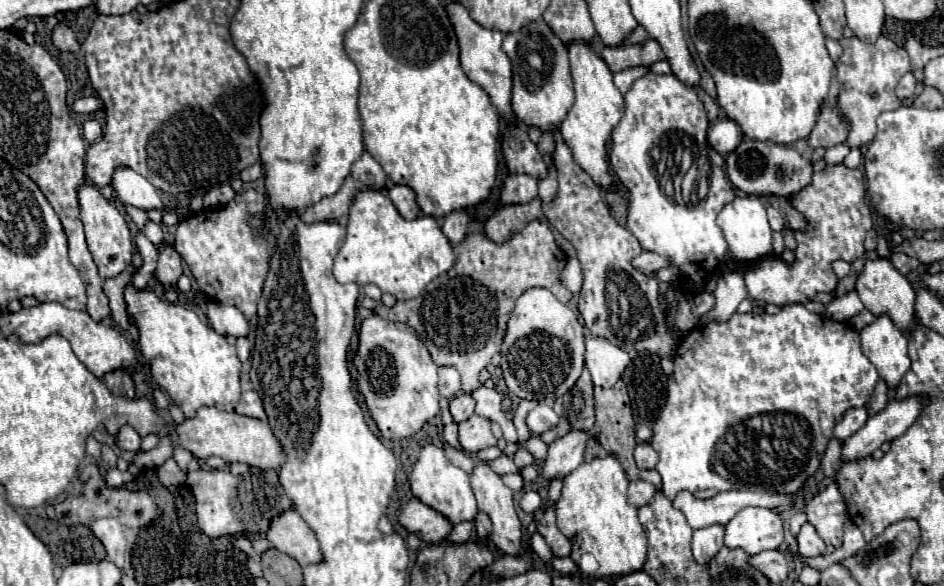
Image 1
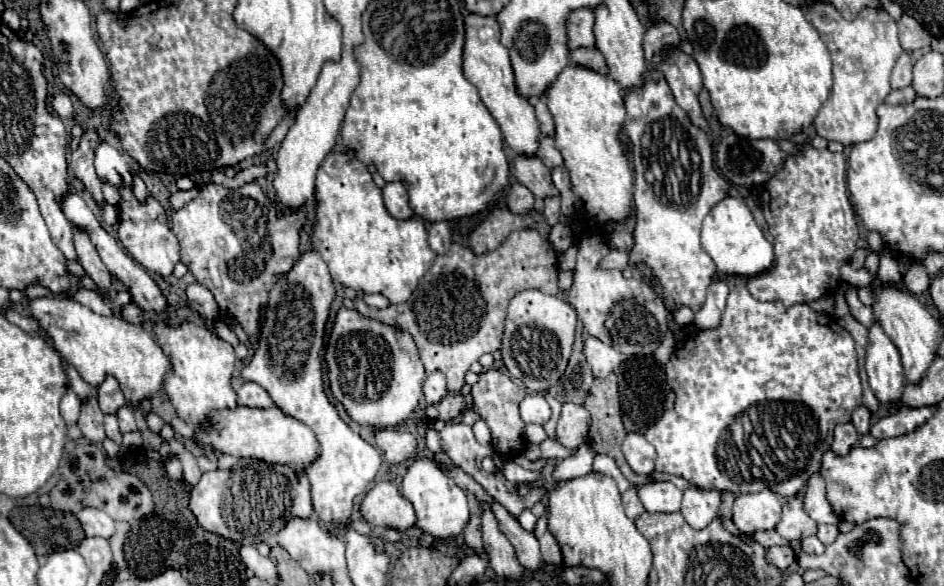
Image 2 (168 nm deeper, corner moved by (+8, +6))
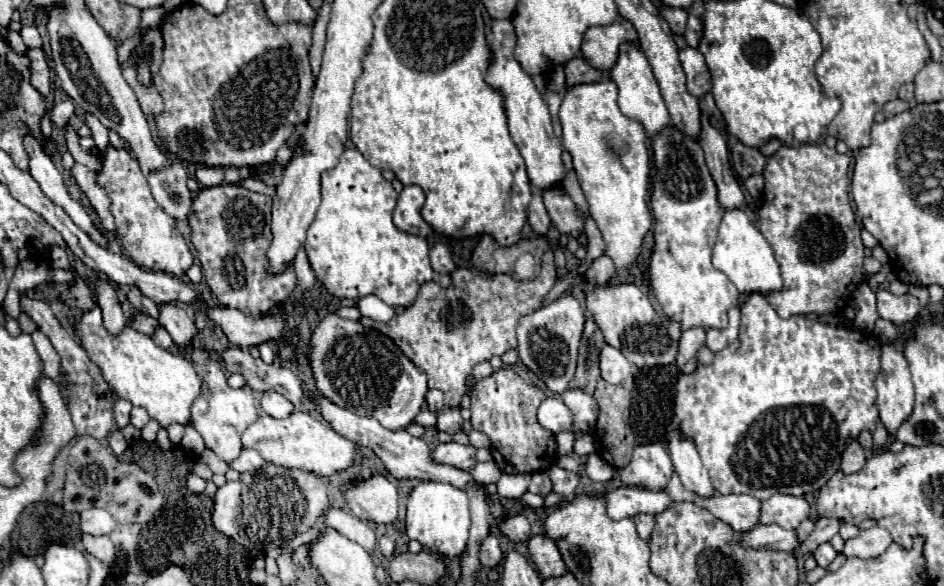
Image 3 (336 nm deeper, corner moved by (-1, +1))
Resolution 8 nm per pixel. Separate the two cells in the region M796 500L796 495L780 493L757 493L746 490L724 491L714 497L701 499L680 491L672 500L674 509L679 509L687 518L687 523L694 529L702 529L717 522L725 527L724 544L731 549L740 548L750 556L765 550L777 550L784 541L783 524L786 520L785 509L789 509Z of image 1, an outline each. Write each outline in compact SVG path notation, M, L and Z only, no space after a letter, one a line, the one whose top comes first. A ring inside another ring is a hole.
M732 490L724 491L714 495L714 497L701 499L689 493L689 491L680 491L672 500L674 509L679 509L681 513L687 518L687 523L694 529L702 529L702 526L708 526L717 522L723 526L729 523L733 517L741 509L747 506L764 506L776 513L785 515L785 509L789 509L793 505L793 500L796 500L796 495L781 495L780 493L757 493L746 490Z
M747 506L724 525L724 544L740 548L750 556L765 550L777 550L784 541L785 515L764 506Z

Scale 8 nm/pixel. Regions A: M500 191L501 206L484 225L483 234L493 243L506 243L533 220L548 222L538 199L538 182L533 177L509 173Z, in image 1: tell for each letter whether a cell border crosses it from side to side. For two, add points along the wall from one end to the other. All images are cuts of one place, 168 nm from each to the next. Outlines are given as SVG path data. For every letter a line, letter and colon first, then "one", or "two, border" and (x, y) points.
A: two, border (537, 198), (535, 197), (528, 202), (519, 204), (501, 205)

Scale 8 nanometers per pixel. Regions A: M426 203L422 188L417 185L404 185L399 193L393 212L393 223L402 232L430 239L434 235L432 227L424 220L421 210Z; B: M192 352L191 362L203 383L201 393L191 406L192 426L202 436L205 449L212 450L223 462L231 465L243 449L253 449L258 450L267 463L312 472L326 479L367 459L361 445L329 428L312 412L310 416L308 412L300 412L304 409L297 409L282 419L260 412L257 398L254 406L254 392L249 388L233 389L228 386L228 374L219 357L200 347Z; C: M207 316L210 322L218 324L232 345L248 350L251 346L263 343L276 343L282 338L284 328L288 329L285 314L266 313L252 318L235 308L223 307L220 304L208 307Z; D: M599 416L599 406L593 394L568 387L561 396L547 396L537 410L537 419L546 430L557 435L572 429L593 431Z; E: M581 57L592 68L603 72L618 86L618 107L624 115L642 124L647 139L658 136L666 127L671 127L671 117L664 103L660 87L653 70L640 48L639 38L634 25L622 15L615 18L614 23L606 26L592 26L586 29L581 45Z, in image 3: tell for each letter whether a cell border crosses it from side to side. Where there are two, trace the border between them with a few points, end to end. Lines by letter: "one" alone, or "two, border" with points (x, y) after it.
A: one
B: two, border (260, 412), (241, 435), (240, 441), (243, 448)
C: one
D: two, border (560, 396), (563, 403), (572, 412), (574, 428)
E: two, border (638, 43), (624, 42), (619, 46), (617, 60), (608, 75)

